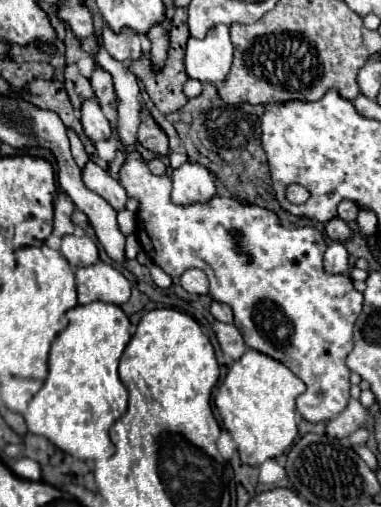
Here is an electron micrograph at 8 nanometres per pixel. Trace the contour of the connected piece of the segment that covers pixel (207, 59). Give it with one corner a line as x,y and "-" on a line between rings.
215,25
205,39
189,37
185,49
185,67
191,79
219,85
229,73
233,61
233,45
227,25

